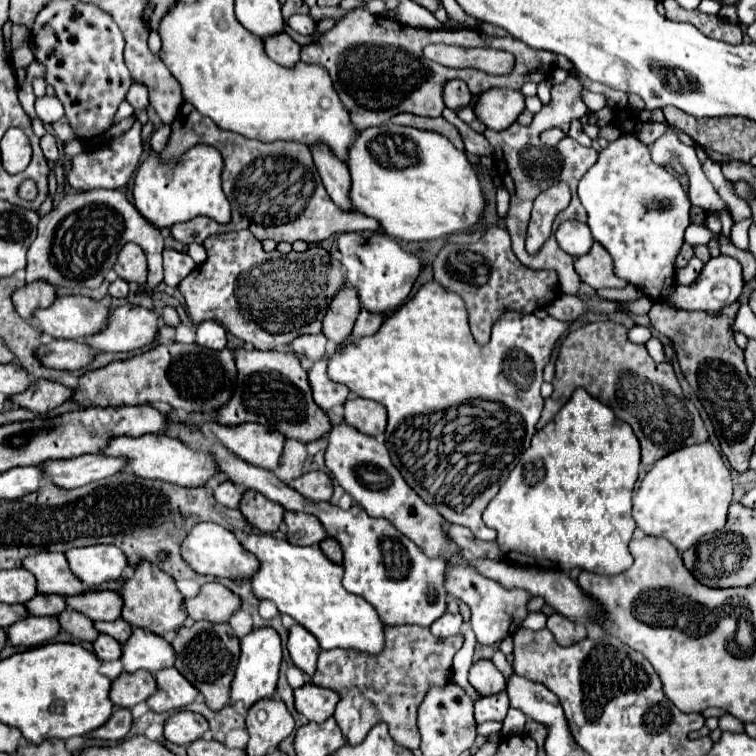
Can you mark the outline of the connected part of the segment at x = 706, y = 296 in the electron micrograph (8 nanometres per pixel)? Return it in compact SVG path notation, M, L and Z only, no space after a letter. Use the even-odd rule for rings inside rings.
M718 256L718 258L710 258L702 270L702 274L696 278L694 284L690 286L674 286L670 298L666 300L670 306L682 308L682 310L720 310L732 302L738 300L740 292L742 292L744 280L742 280L742 266L738 264L738 260L730 258L730 256Z

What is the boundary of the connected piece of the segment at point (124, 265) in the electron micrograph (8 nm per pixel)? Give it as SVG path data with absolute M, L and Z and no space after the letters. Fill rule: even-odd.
M126 244L114 264L116 274L130 284L144 284L148 276L146 256L138 244Z

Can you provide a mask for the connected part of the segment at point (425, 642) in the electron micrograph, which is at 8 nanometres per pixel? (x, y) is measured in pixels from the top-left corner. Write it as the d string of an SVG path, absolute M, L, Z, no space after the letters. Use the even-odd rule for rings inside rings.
M386 626L386 646L380 654L370 656L366 652L346 652L344 648L322 650L312 682L322 688L334 688L340 694L333 717L348 738L348 744L362 742L366 732L382 720L402 748L416 750L420 746L416 724L418 704L422 704L432 686L444 686L448 682L452 658L462 644L462 634L442 640L434 638L430 628Z

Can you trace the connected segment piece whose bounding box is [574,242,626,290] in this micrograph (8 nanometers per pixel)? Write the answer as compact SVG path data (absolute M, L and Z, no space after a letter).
M594 242L588 254L580 256L574 262L574 268L582 282L590 284L594 290L598 288L624 288L626 282L620 280L612 270L610 254L602 248L602 244Z

